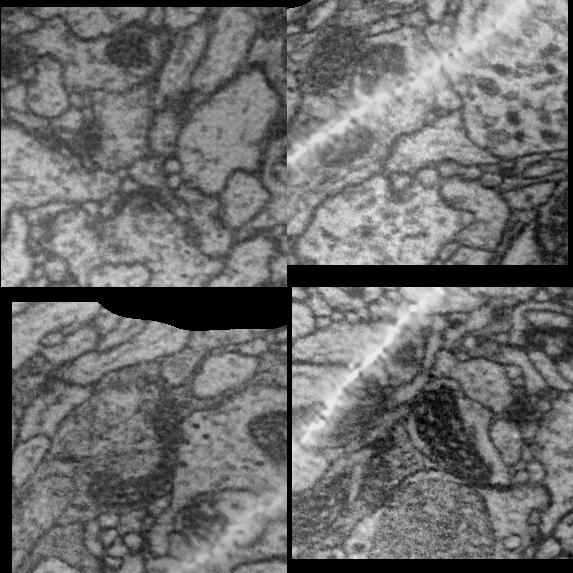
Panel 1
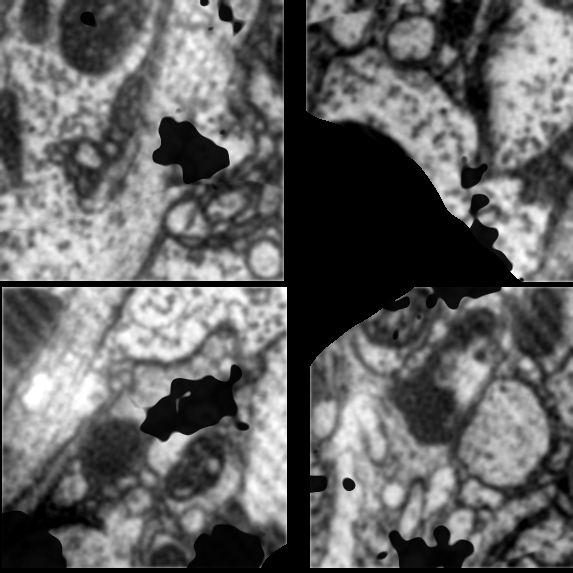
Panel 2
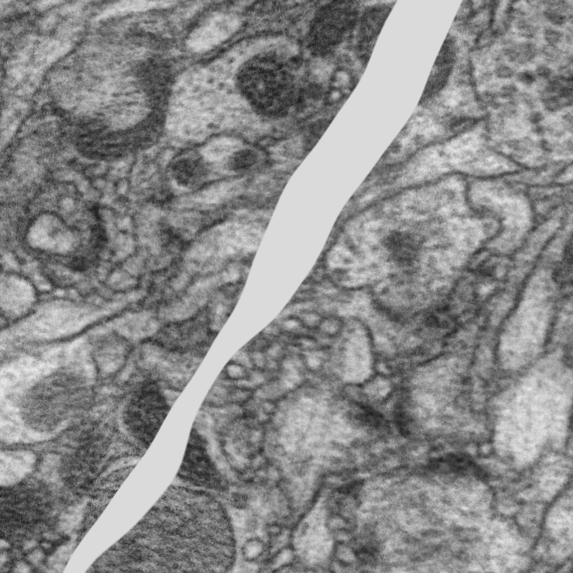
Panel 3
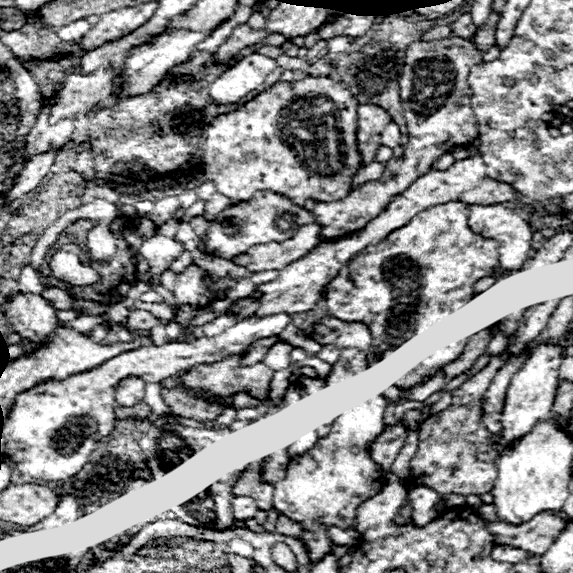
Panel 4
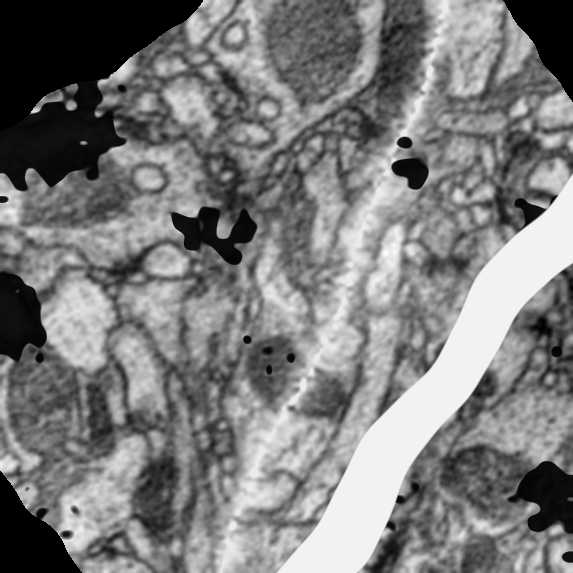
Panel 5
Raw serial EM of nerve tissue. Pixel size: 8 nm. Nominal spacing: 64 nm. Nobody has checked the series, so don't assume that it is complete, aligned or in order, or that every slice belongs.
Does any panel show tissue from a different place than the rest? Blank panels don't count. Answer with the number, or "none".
2

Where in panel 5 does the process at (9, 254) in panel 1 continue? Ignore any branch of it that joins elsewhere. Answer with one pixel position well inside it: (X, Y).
(188, 95)

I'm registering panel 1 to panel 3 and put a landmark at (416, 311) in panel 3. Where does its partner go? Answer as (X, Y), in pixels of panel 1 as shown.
(108, 43)

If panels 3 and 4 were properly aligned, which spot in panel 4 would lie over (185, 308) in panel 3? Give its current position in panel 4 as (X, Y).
(214, 351)

